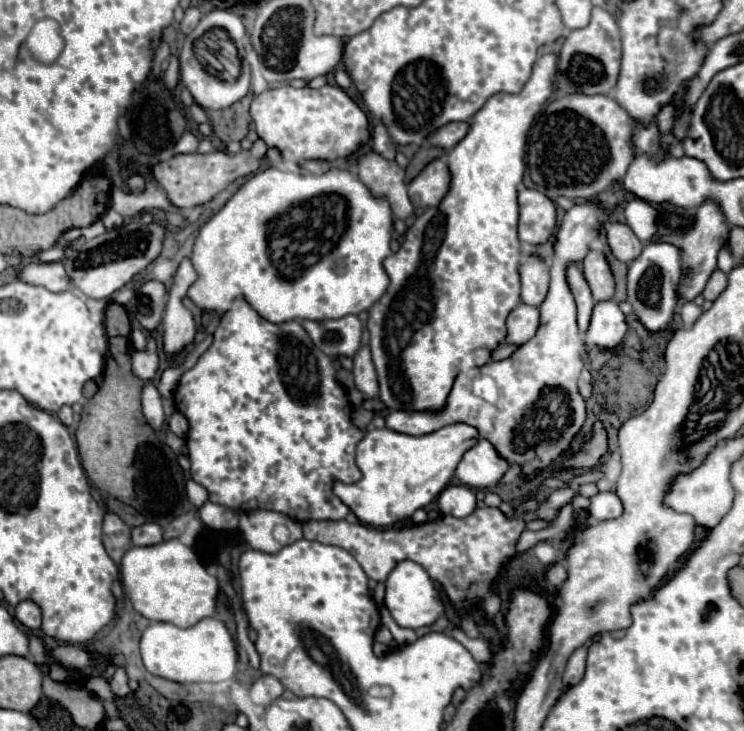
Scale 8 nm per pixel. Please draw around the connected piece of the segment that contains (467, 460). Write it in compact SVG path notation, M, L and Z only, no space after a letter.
M480 439L458 463L456 477L470 487L494 487L500 483L510 463L496 453L496 447L488 439Z

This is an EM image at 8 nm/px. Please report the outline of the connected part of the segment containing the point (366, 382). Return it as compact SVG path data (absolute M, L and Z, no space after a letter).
M362 345L360 353L356 353L352 375L354 375L356 387L366 397L376 397L378 395L378 379L376 379L376 371L374 371L374 363L372 363L368 345Z

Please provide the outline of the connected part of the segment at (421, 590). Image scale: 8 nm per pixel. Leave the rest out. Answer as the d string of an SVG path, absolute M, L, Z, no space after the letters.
M402 561L394 567L394 571L386 579L386 597L384 603L392 615L392 619L400 627L418 629L424 625L432 625L442 613L442 601L438 599L438 593L434 589L434 581L428 577L428 573L414 561Z

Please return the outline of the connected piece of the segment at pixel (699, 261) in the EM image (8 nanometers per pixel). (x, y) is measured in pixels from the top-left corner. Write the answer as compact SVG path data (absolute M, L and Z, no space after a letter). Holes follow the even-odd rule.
M706 201L704 205L700 205L696 213L694 229L690 229L686 235L680 235L680 237L672 235L672 243L678 243L682 251L682 277L680 277L678 293L684 301L694 301L704 291L708 277L718 269L716 257L722 245L726 243L726 239L728 239L728 221L720 213L718 205L712 201ZM684 269L688 269L688 273L684 273Z

